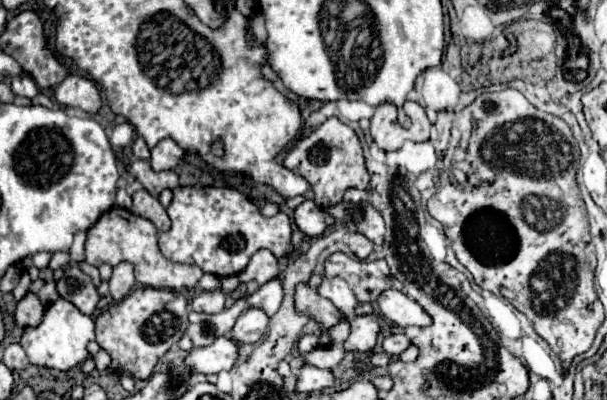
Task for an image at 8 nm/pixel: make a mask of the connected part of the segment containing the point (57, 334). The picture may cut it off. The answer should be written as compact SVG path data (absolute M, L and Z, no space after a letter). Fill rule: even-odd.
M59 298L55 304L47 306L43 322L37 328L25 328L21 336L21 346L27 352L27 358L35 366L47 366L55 370L71 370L77 364L83 364L89 358L87 342L95 340L93 318L81 314L71 302Z

